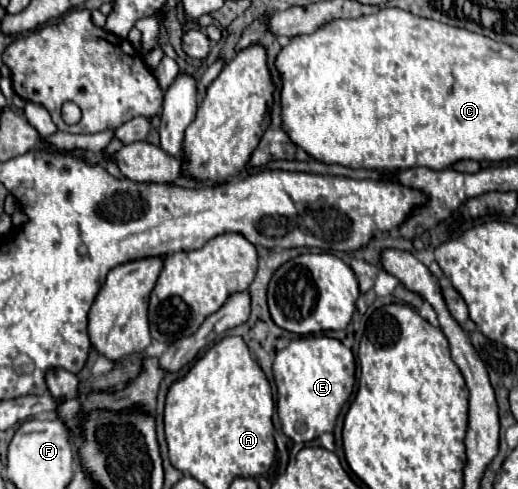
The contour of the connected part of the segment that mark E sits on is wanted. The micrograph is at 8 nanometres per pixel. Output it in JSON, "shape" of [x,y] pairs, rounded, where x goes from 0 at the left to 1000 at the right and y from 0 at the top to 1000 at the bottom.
{"shape":[[[625,683],[575,689],[535,718],[527,775],[535,787],[535,845],[546,885],[573,906],[589,906],[643,881],[658,832],[681,804],[685,757],[687,736],[678,714],[654,693]]]}

